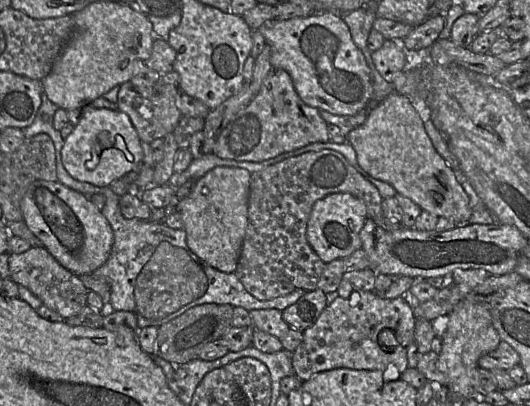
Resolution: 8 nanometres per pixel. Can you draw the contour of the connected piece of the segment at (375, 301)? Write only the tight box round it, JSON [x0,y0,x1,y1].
[291,290,416,381]

